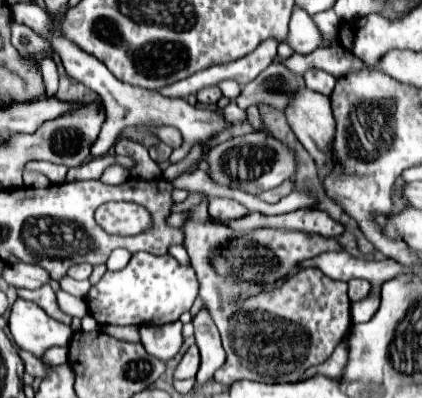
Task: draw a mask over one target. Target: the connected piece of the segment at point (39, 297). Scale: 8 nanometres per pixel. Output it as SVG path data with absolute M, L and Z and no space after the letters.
M50 285L40 287L38 291L26 291L26 289L20 289L18 295L20 295L22 299L28 299L28 301L34 301L36 305L40 305L40 307L42 307L50 317L54 317L56 321L66 323L66 321L72 319L72 317L68 317L68 315L58 307L58 303L56 303L56 293L52 291Z

